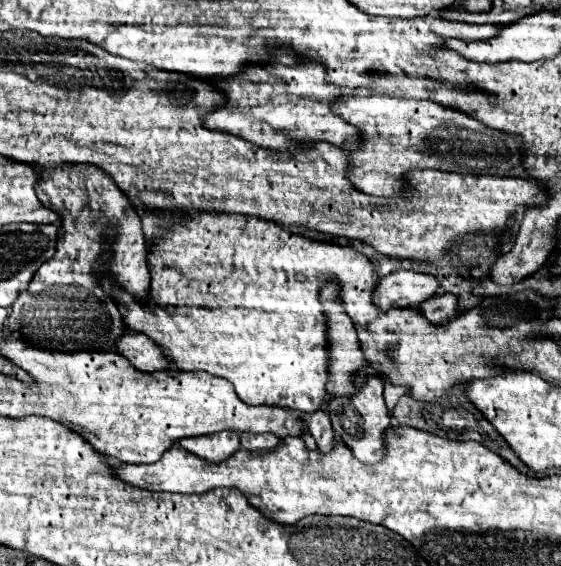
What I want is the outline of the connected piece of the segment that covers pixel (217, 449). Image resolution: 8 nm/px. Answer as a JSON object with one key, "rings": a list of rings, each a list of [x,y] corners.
{"rings":[[[232,432],[210,434],[208,438],[184,438],[178,444],[208,462],[224,462],[240,448],[238,434]]]}

